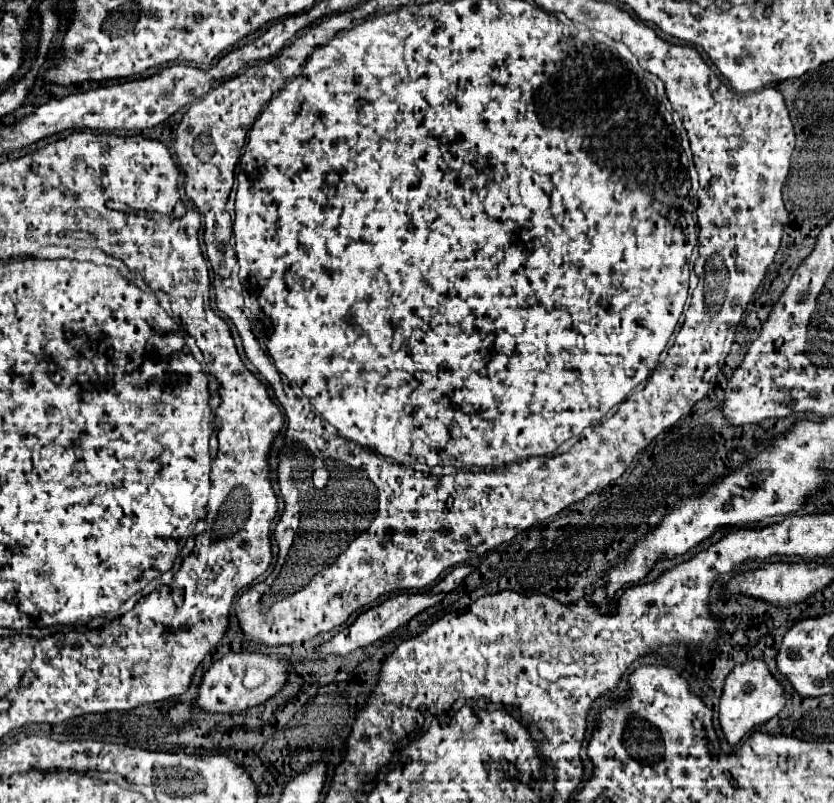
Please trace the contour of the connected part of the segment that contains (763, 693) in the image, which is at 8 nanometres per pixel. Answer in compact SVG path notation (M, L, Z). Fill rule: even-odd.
M761 659L747 661L743 665L737 665L725 679L723 695L719 701L719 725L723 729L725 741L735 747L749 731L757 729L771 717L775 717L785 705L783 687L775 677L769 673L767 665Z

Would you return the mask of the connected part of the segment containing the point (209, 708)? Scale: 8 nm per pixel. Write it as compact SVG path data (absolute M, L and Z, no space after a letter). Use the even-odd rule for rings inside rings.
M229 653L223 659L215 661L209 671L203 675L201 683L199 683L199 693L195 699L195 705L201 711L207 713L235 713L235 711L245 711L249 707L255 707L263 701L267 701L269 697L273 697L283 683L287 681L287 663L271 657L271 655L263 655L263 653ZM251 673L251 689L247 687L245 679Z

